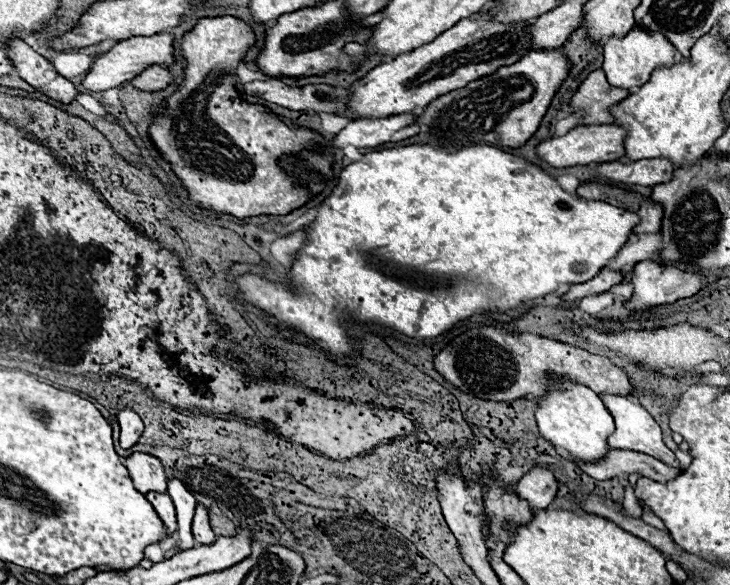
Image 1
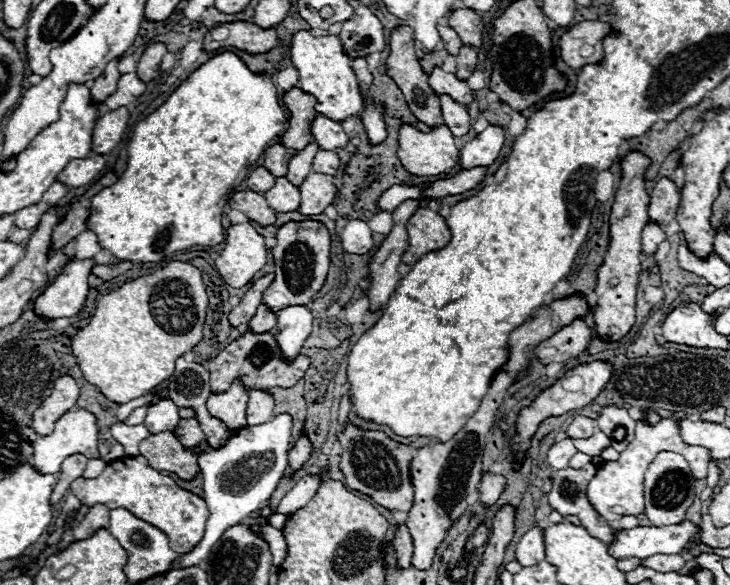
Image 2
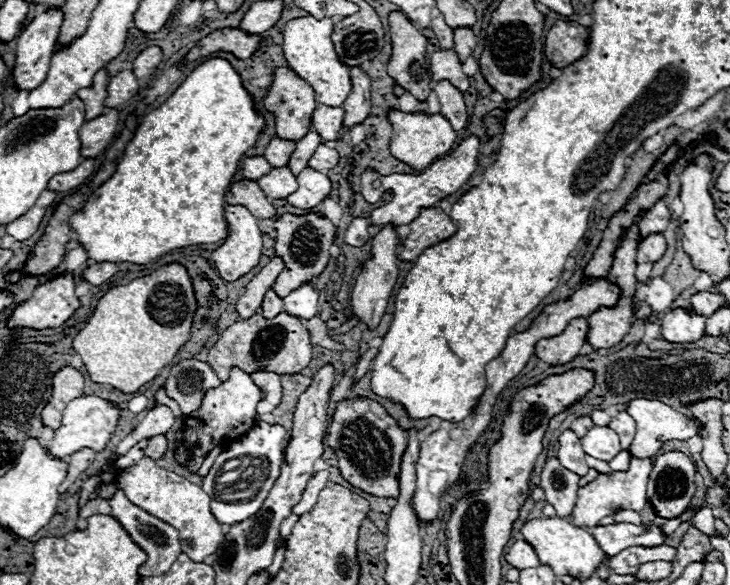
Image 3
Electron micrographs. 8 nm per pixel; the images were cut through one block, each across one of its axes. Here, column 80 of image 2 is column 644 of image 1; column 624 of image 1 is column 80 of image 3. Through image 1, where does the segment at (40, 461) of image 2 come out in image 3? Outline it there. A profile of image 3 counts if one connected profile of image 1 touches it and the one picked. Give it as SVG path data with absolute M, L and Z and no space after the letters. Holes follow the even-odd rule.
M80 396L66 404L62 412L62 426L54 432L52 442L46 446L46 450L54 458L68 458L72 452L78 452L82 448L90 448L94 452L102 452L106 448L106 442L110 440L116 422L118 422L118 408L112 408L114 402L104 402L98 396Z

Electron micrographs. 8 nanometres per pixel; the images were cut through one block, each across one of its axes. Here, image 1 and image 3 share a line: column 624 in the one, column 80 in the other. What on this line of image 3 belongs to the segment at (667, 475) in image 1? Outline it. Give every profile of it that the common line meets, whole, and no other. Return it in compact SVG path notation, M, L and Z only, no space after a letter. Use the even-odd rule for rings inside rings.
M84 448L84 450L80 450L80 452L74 452L74 454L68 458L68 476L66 476L66 480L60 484L60 490L58 490L60 494L64 494L78 478L84 476L84 472L88 470L88 466L94 462L94 456L96 456L94 450Z

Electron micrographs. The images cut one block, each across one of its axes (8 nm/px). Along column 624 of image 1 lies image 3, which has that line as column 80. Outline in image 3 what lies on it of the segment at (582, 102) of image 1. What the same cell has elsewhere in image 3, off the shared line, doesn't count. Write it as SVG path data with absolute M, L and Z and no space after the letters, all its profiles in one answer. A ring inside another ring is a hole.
M102 68L96 72L94 84L78 90L78 94L76 94L86 106L86 120L92 120L104 112L106 92L108 92L108 72Z

